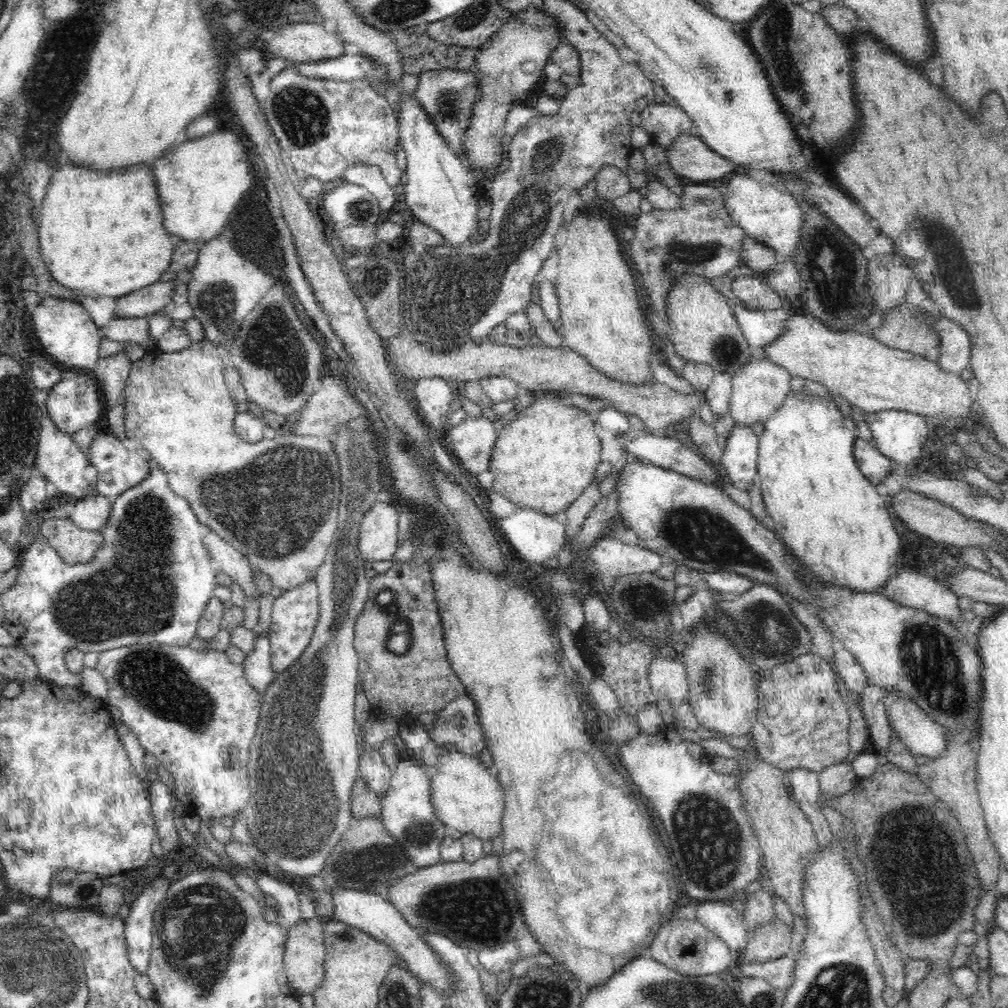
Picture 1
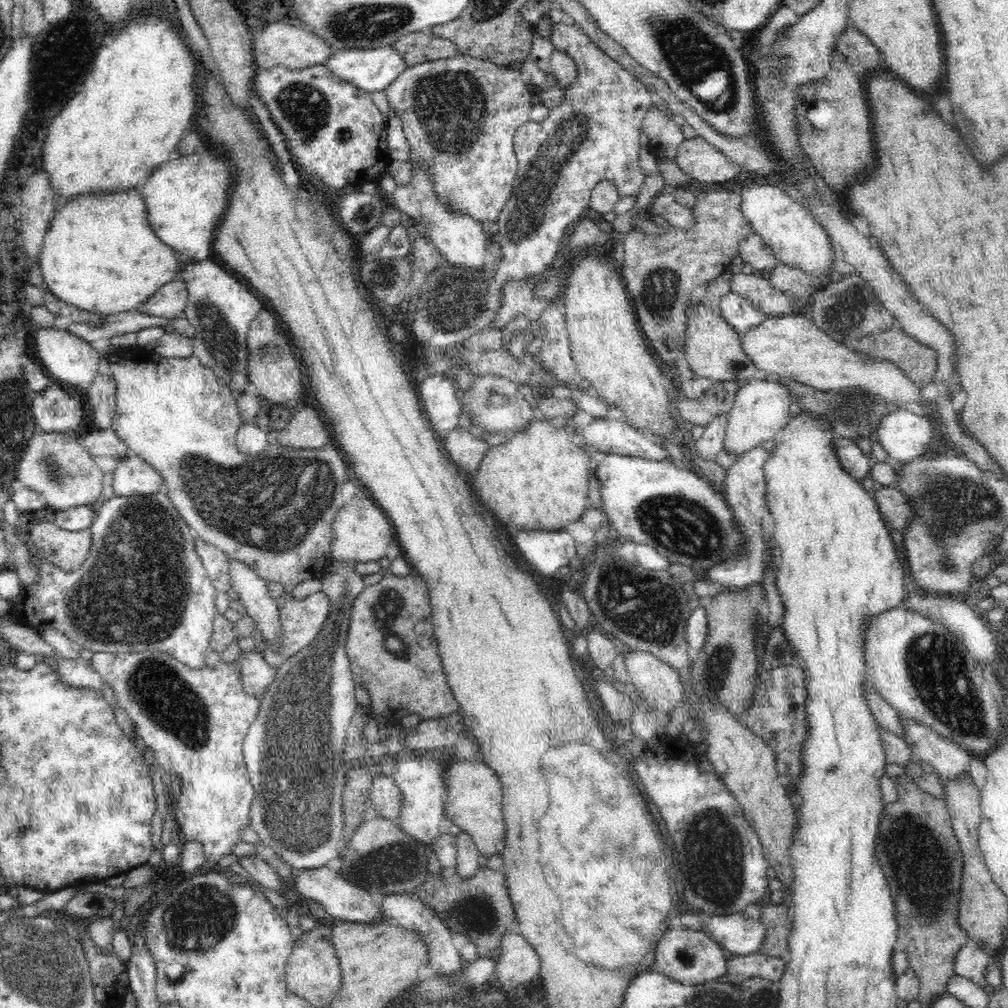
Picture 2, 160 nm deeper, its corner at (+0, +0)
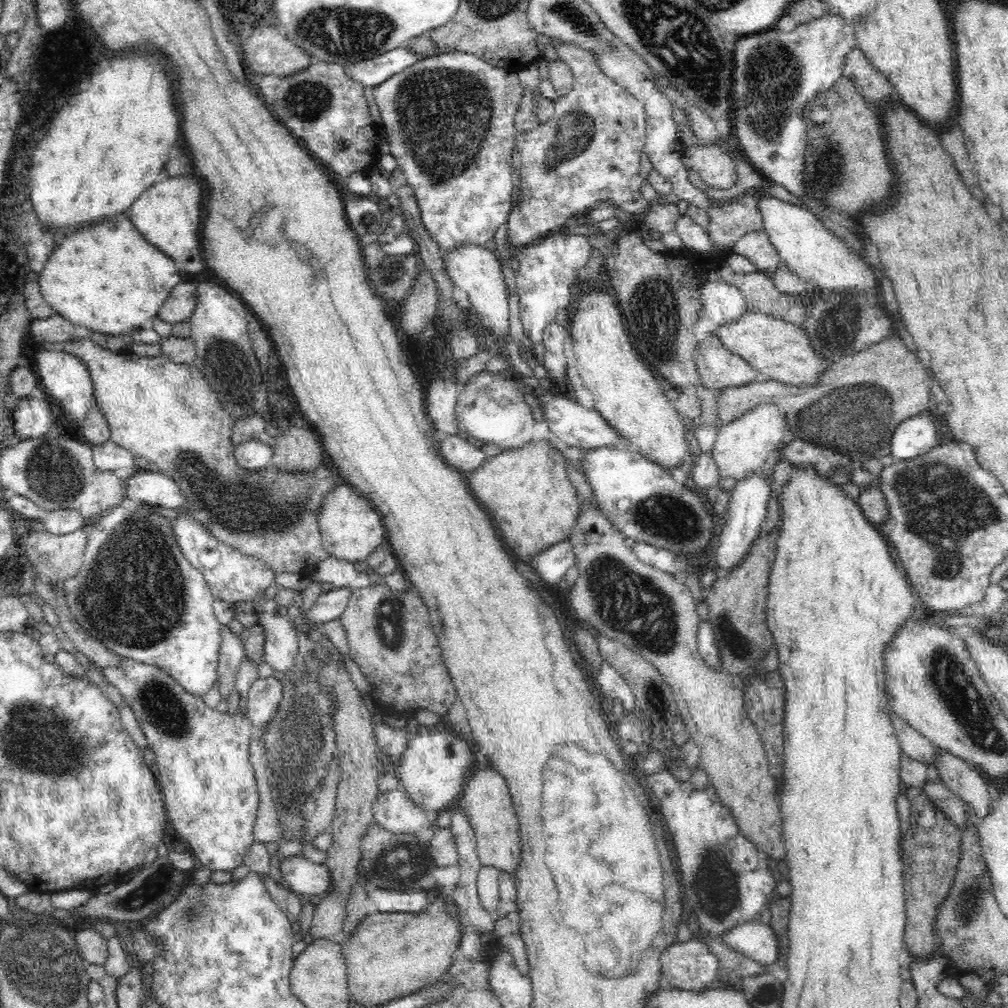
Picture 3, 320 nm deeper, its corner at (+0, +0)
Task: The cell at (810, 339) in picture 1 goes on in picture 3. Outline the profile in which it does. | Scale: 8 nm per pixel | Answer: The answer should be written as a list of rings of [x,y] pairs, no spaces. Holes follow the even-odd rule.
[[[748,311],[738,321],[719,326],[714,333],[724,347],[740,355],[763,379],[777,380],[792,386],[816,385],[819,376],[826,373],[831,364],[830,358],[823,358],[815,351],[803,327],[767,314]]]

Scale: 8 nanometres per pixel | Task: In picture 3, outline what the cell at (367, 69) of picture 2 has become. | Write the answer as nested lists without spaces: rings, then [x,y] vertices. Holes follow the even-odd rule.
[[[403,46],[368,60],[348,63],[344,66],[344,71],[350,78],[360,82],[369,92],[419,60],[419,56]]]

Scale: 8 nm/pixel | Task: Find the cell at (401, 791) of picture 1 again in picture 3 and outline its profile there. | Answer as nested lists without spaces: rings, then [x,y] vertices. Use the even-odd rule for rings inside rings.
[[[441,719],[434,726],[419,727],[408,741],[407,749],[401,754],[401,761],[398,766],[391,765],[396,769],[395,776],[400,787],[435,822],[440,811],[455,804],[478,757],[469,738],[454,730],[447,720]]]

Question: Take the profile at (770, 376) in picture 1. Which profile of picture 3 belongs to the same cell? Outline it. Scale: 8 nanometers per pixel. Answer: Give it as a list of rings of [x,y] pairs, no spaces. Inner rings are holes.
[[[760,402],[758,406],[746,411],[740,418],[733,419],[728,424],[723,424],[717,432],[712,450],[719,476],[722,476],[722,478],[730,476],[736,481],[752,476],[754,472],[761,470],[768,454],[772,450],[776,450],[789,436],[789,433],[787,418],[774,402]]]

